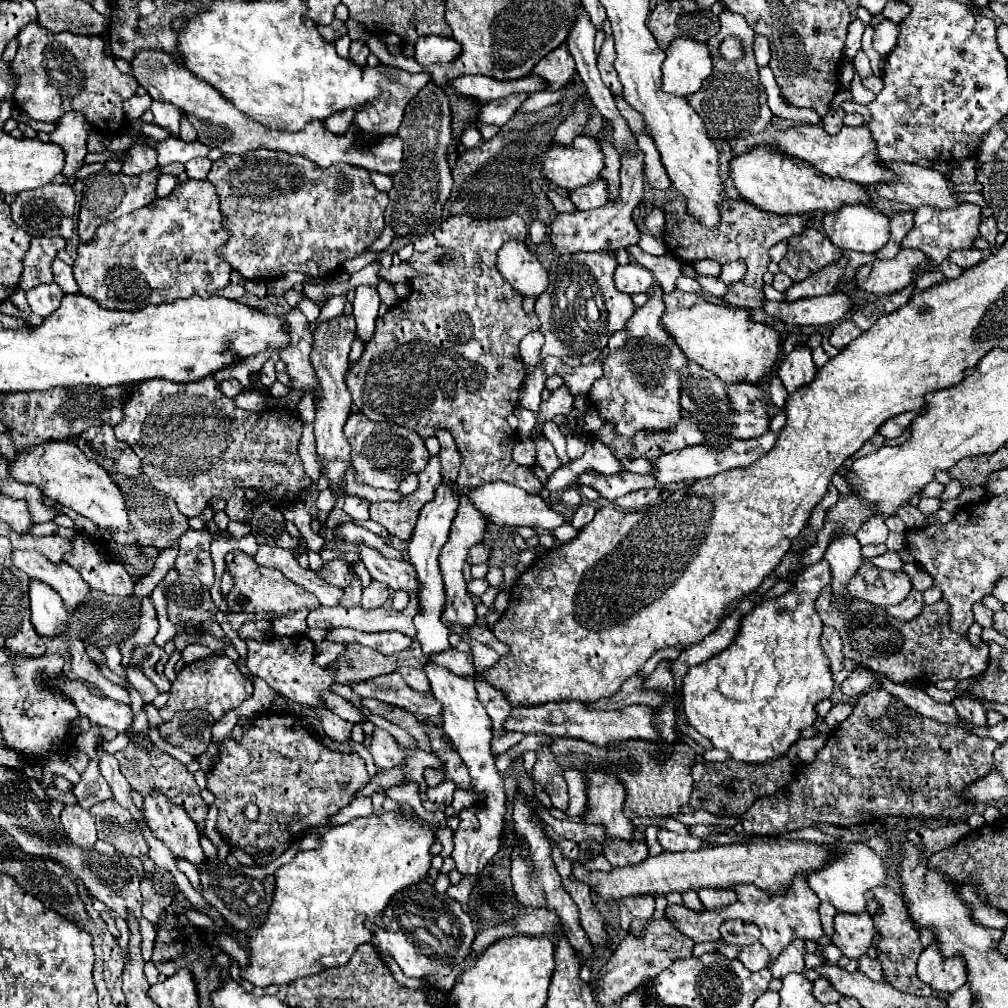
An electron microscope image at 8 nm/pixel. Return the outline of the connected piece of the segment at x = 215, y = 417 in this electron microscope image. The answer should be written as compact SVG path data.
M212 376L188 384L172 384L170 380L140 382L124 404L124 416L124 422L114 428L116 438L126 442L136 456L140 456L142 472L148 480L174 498L178 510L188 518L202 514L212 498L224 498L228 502L226 514L230 520L248 522L250 502L244 498L246 488L264 488L272 494L272 502L294 502L300 488L308 488L312 482L298 456L302 420L296 412L282 408L266 408L262 412L240 410L234 406L232 398L226 398L220 392L220 386Z

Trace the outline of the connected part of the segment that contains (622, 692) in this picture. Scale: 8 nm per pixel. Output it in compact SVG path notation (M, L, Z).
M636 674L630 676L622 688L610 696L610 698L604 698L604 700L598 700L598 702L592 702L590 706L596 706L596 708L602 708L602 710L616 710L616 708L624 708L624 706L632 706L632 704L646 704L646 706L660 706L666 702L666 698L658 692L646 692L642 688L644 680L638 678Z

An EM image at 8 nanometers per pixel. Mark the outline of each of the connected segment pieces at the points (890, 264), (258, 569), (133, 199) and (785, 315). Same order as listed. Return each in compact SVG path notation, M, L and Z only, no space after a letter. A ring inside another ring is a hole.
M900 250L890 260L876 260L856 270L858 288L872 294L892 294L910 284L916 266L924 264L920 250Z
M230 550L224 560L226 560L226 570L236 578L232 590L224 596L224 600L232 612L244 612L244 610L258 612L258 614L276 612L276 616L284 616L288 610L292 610L292 612L300 610L300 608L314 610L320 606L316 596L308 594L298 584L292 584L292 580L288 580L282 572L276 572L276 568L264 568L264 566L256 564L254 558L242 550Z
M154 168L150 172L144 172L140 176L126 176L126 174L112 174L108 170L100 170L96 174L90 174L86 178L84 196L80 202L80 216L78 216L78 238L80 242L92 240L96 228L104 224L106 220L114 220L118 216L130 214L138 208L144 208L144 204L150 204L156 198L156 182L160 176L160 168Z
M842 292L794 302L768 302L768 300L764 302L766 314L786 324L798 324L798 326L824 326L836 322L850 308L852 308L850 298Z

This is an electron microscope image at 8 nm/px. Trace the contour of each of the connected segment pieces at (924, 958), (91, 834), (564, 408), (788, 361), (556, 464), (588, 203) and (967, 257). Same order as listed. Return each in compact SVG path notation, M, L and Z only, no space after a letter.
M932 944L918 958L918 978L934 992L954 992L966 982L966 966L960 956L944 960L938 946Z
M64 806L62 810L64 834L84 850L92 850L96 842L96 824L90 810L82 806Z
M562 385L560 388L554 390L551 393L551 397L546 402L540 404L540 414L536 414L536 430L534 430L534 438L540 438L542 436L542 428L548 420L552 420L554 416L562 414L567 416L573 408L573 397L570 389L566 385Z
M796 346L790 354L784 356L784 360L778 366L778 378L782 380L788 394L812 382L814 374L816 374L816 366L812 362L808 346Z
M544 436L540 440L536 440L536 462L542 466L542 470L546 472L548 478L554 474L554 470L558 470L562 466L552 444Z
M596 180L588 186L576 188L570 192L570 200L578 210L594 210L604 206L608 202L607 184L602 180Z
M966 248L966 250L950 252L948 260L958 264L958 266L962 266L962 268L970 268L970 266L976 266L978 262L982 262L982 254L976 248Z

